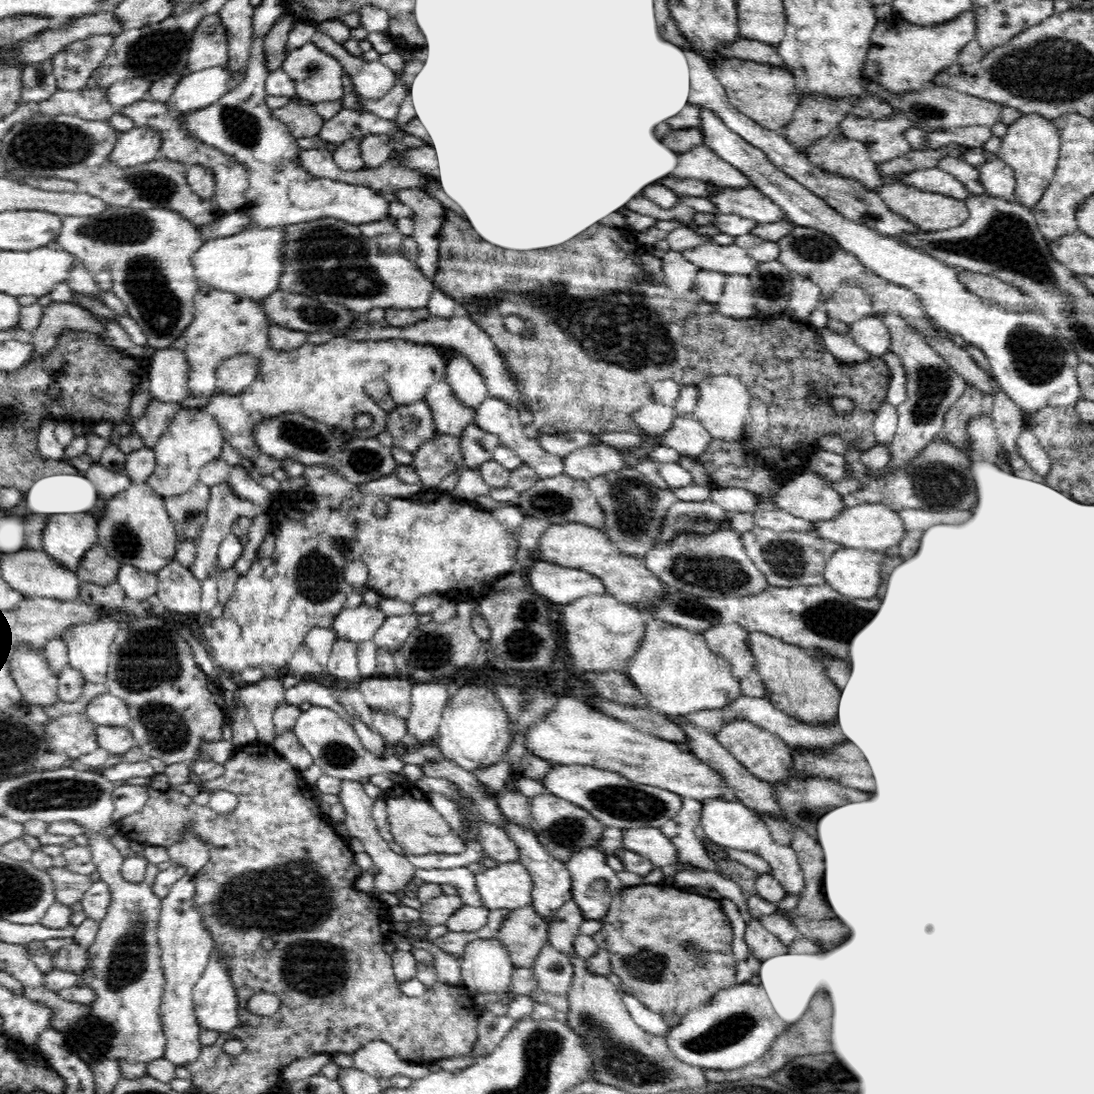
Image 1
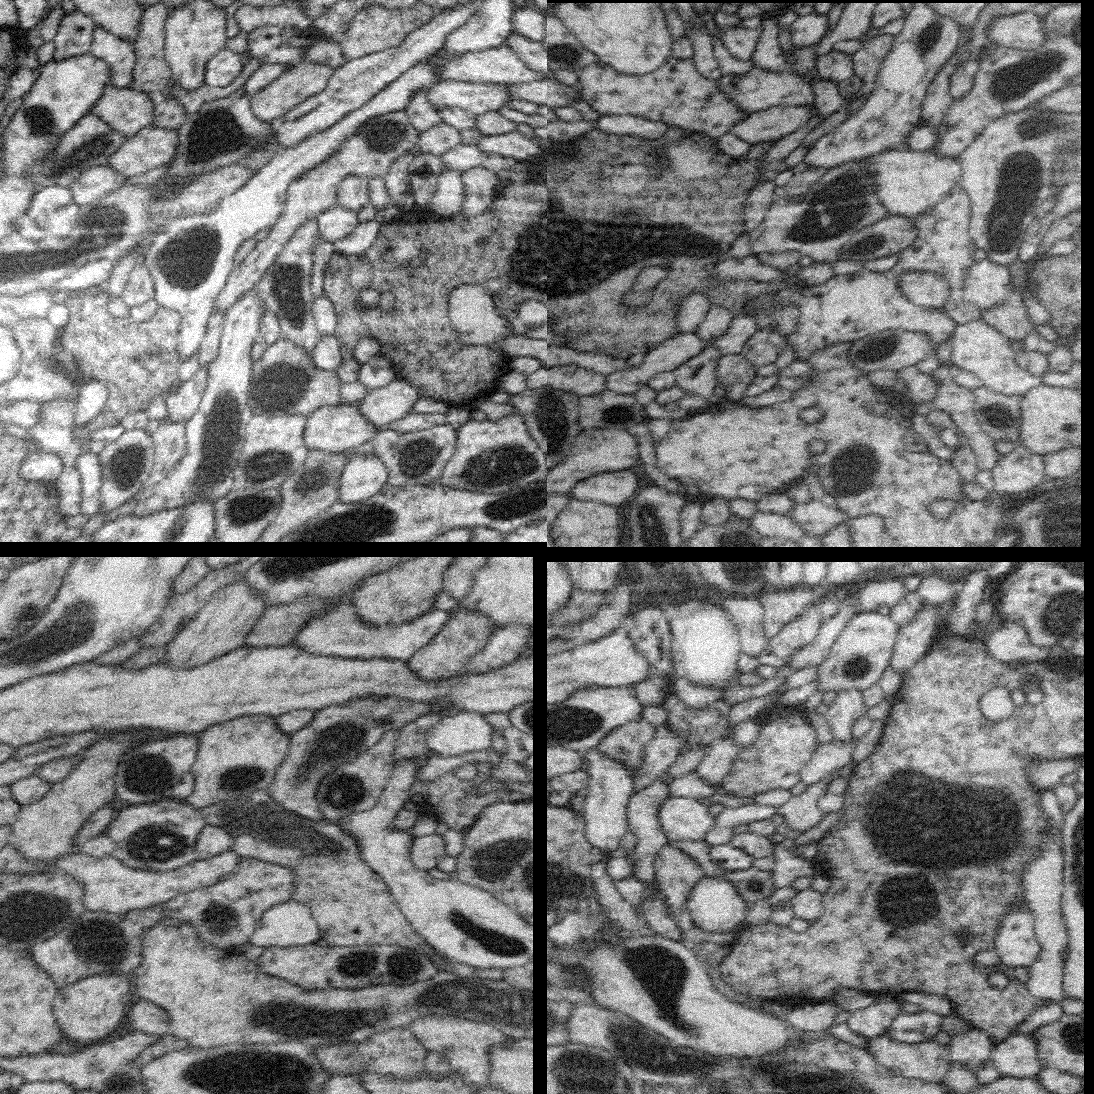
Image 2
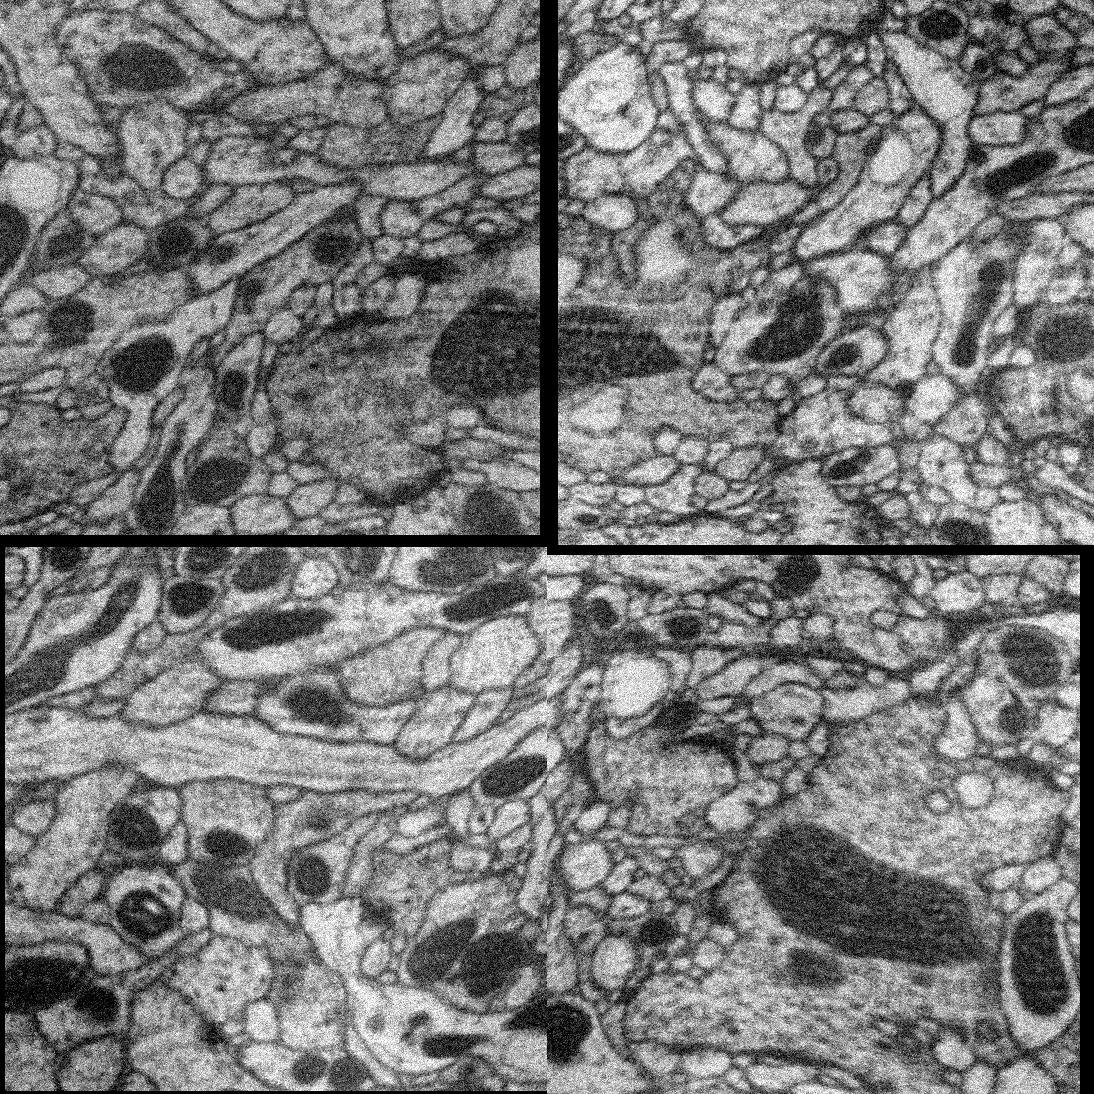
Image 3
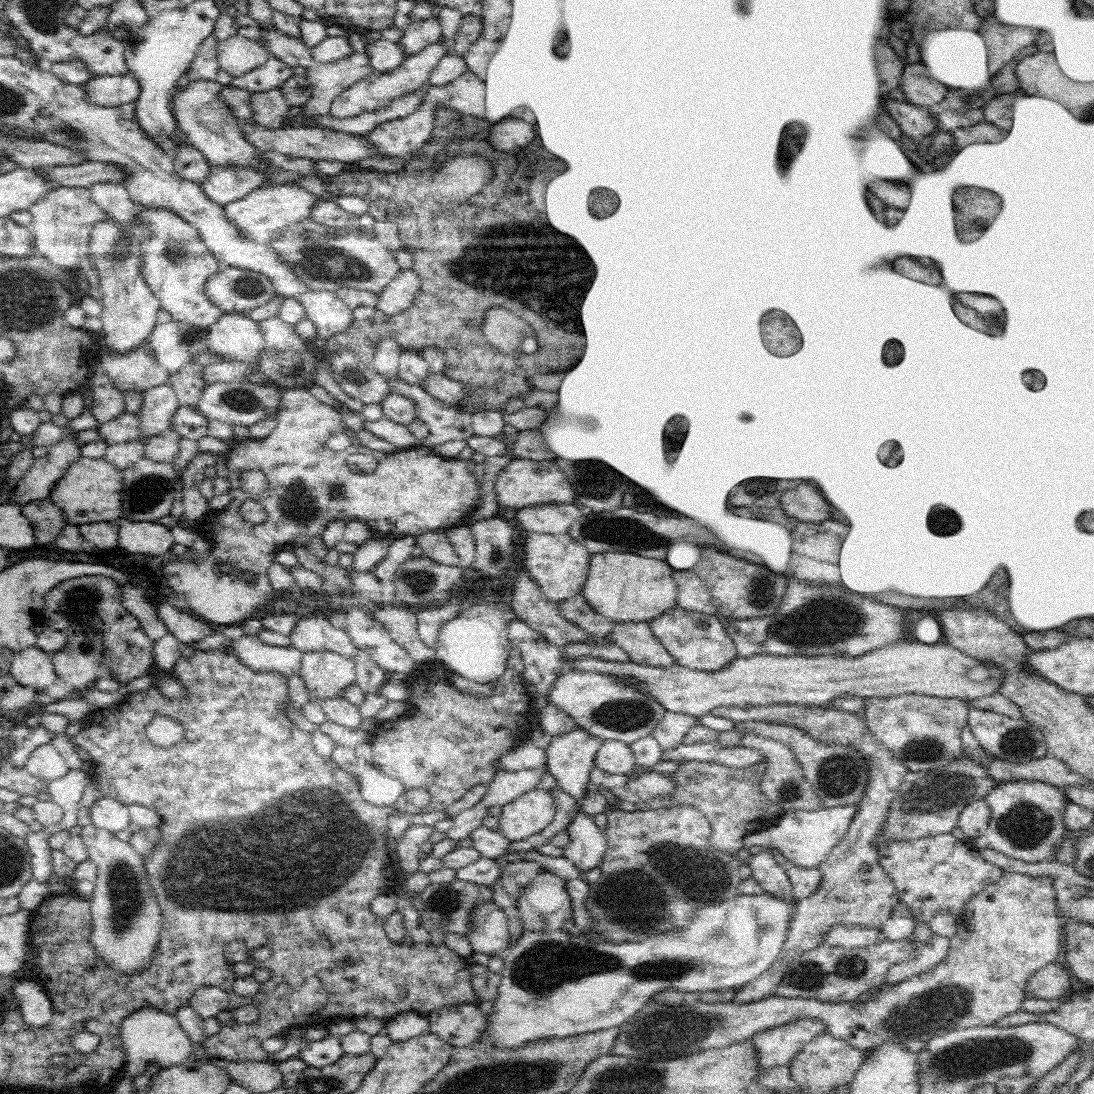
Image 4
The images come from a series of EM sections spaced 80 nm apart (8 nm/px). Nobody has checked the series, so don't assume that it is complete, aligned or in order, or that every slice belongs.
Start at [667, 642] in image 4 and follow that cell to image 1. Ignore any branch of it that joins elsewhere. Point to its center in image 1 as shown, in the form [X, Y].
[768, 757]

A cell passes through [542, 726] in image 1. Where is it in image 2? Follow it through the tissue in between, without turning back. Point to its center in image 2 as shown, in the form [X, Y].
[273, 682]

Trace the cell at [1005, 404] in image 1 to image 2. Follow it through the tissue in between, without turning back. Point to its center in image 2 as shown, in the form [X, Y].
[207, 352]

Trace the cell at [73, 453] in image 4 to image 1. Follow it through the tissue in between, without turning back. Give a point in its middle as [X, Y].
[65, 539]

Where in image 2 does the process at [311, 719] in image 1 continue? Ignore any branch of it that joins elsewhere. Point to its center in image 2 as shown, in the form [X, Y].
[854, 662]

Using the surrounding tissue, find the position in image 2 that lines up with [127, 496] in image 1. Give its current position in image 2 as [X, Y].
[1057, 392]

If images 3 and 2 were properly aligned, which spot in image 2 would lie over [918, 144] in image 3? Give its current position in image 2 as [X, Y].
[928, 50]

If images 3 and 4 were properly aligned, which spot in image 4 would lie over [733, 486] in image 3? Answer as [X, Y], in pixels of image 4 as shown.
[378, 414]

